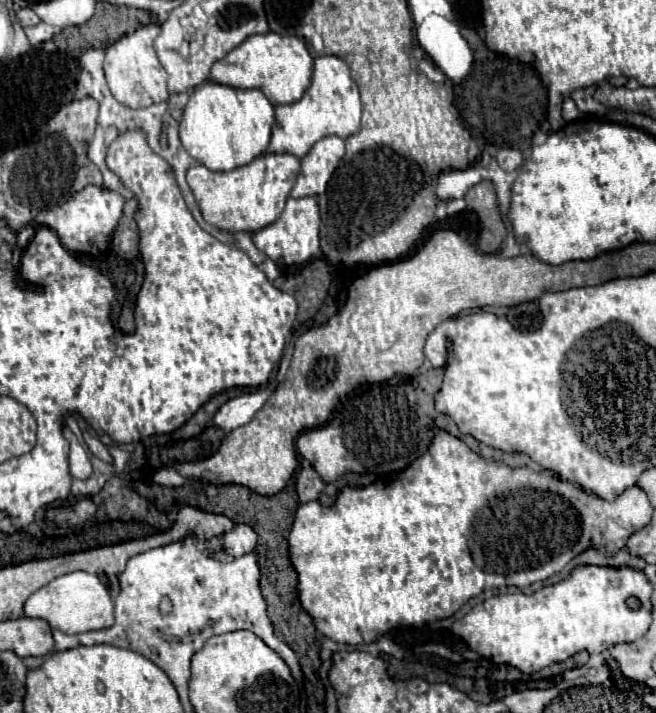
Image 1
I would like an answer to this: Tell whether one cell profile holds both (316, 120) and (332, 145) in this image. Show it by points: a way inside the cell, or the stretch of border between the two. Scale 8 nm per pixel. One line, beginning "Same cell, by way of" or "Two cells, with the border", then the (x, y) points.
Two cells, with the border (300, 159), (307, 155), (313, 144), (316, 144), (325, 136), (335, 135), (345, 140)

